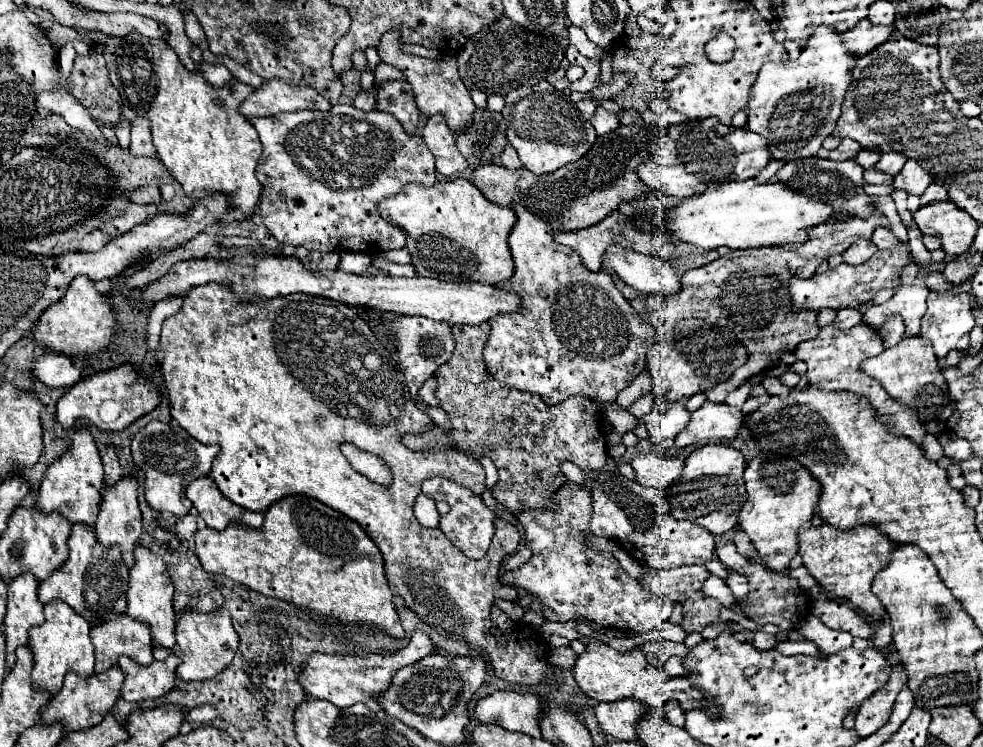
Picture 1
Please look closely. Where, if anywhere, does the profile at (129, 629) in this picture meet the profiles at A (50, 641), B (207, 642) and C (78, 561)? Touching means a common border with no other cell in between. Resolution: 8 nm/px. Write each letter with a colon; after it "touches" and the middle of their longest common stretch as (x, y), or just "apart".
A: touches (93, 648)
B: apart
C: touches (108, 614)

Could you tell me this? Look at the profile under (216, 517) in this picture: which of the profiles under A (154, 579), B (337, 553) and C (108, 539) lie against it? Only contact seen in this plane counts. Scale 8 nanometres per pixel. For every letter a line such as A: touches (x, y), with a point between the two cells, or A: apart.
A: apart
B: touches (240, 524)
C: apart

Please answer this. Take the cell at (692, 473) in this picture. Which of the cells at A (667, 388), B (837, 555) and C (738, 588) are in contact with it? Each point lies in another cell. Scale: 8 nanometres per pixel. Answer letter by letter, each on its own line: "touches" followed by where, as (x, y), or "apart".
A: apart
B: apart
C: apart

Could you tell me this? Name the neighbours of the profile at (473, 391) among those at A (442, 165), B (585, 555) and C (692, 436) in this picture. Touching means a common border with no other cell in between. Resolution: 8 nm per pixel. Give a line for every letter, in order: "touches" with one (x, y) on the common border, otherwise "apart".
A: apart
B: touches (544, 508)
C: apart

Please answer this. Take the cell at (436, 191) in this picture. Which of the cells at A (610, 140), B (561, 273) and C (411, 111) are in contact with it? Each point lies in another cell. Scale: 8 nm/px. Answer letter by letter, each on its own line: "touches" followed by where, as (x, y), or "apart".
A: touches (487, 198)
B: touches (509, 248)
C: apart

